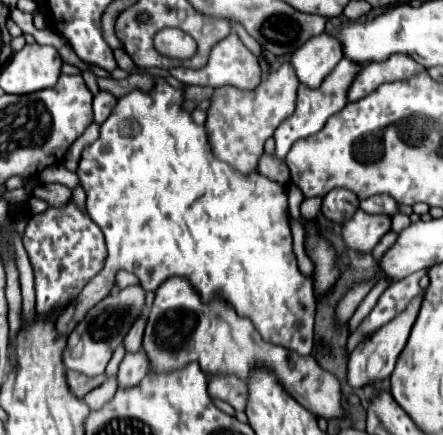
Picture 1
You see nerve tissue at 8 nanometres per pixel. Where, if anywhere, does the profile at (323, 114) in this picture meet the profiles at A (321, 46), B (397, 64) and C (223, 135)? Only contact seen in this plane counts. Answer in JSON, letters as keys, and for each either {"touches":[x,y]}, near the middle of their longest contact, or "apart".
{"A":{"touches":[323,78]},"B":{"touches":[352,81]},"C":{"touches":[291,112]}}

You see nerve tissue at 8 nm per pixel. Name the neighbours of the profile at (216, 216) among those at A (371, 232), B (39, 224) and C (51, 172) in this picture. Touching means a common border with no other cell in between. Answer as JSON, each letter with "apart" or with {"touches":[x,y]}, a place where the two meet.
{"A":"apart","B":{"touches":[103,264]},"C":{"touches":[78,178]}}

